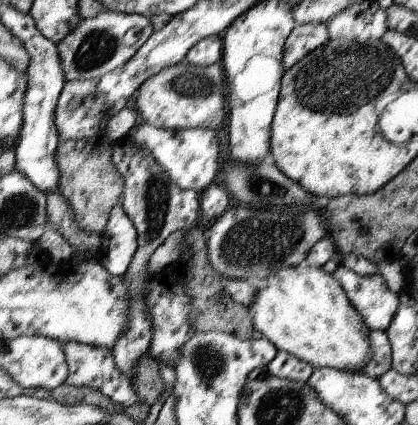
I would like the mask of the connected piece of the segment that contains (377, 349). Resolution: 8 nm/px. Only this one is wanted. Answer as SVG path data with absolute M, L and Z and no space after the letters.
M372 330L368 335L371 359L361 370L354 371L367 377L379 379L392 370L392 349L386 330Z

